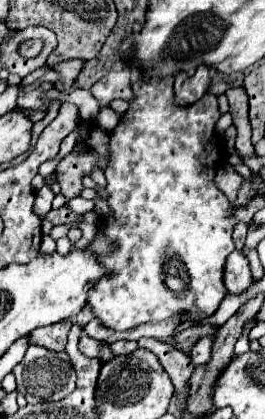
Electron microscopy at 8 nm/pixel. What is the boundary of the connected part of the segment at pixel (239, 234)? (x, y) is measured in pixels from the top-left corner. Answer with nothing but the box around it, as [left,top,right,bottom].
[232,222,248,250]

